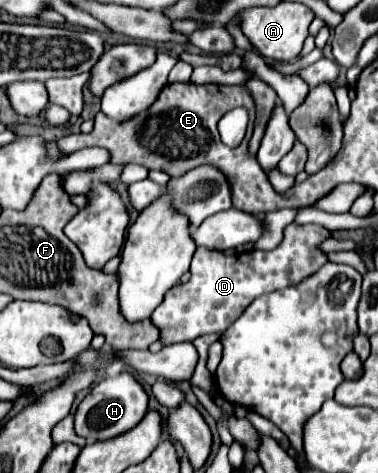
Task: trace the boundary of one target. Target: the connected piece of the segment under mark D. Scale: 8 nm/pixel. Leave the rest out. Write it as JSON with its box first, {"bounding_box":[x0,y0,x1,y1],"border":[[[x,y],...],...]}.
{"bounding_box":[151,223,331,345],"border":[[[291,223],[285,227],[283,241],[273,251],[253,249],[249,253],[225,255],[205,247],[197,249],[191,261],[191,281],[175,285],[151,315],[151,323],[159,329],[161,345],[195,341],[211,333],[221,335],[255,297],[285,289],[321,269],[327,263],[327,253],[323,253],[319,245],[329,237],[331,231],[321,225]]]}

